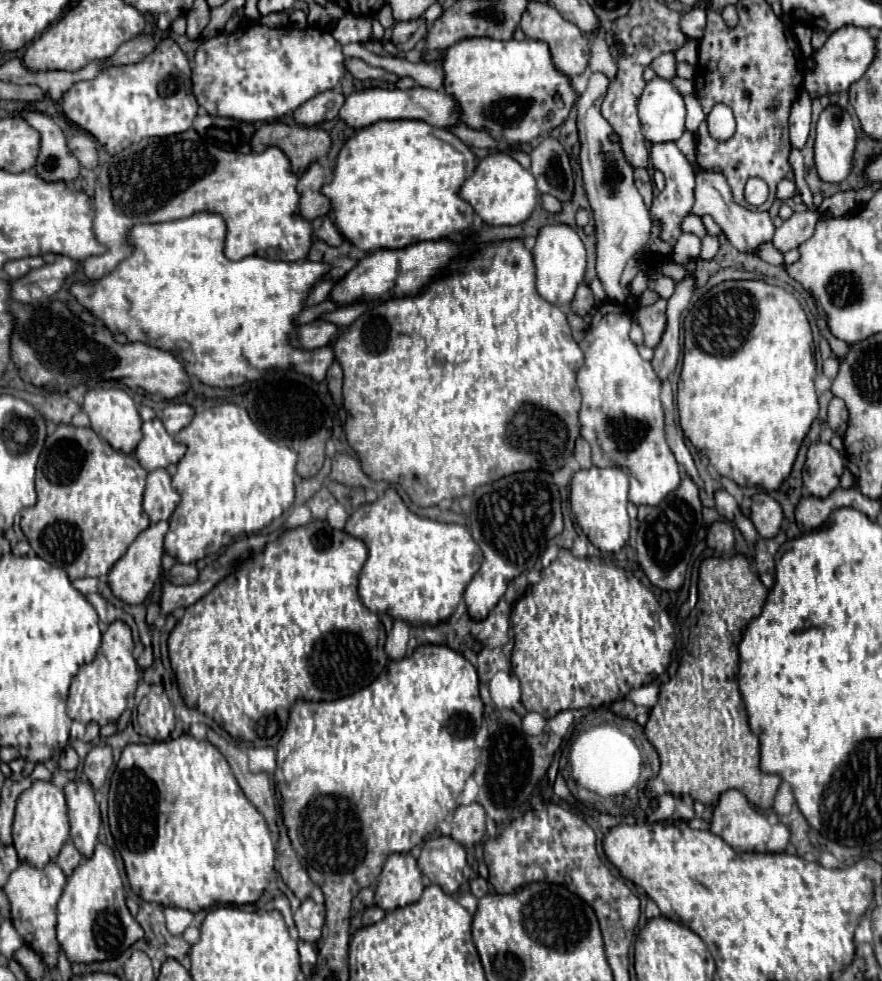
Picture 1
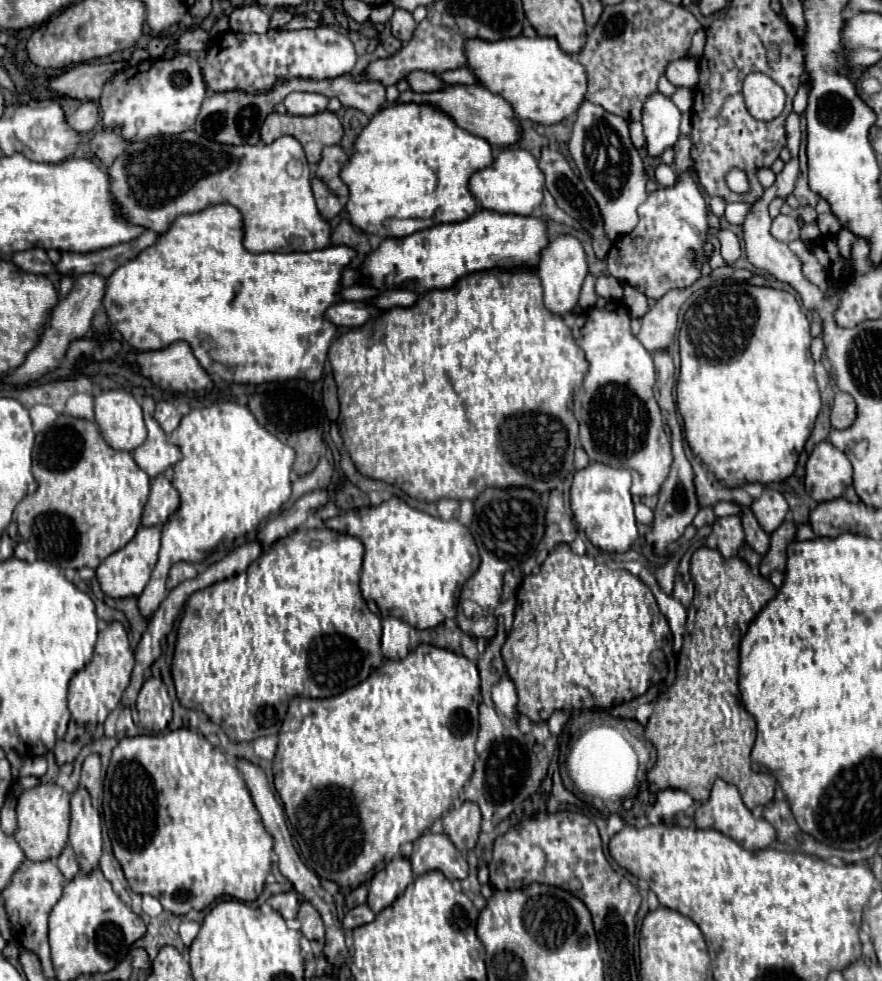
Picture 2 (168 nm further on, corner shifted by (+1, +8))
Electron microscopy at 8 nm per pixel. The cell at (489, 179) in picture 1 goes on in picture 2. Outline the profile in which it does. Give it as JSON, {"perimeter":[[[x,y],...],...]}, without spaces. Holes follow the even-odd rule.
{"perimeter":[[[505,148],[495,156],[495,160],[487,168],[471,176],[469,190],[485,210],[493,210],[499,214],[529,216],[543,200],[543,174],[537,166],[537,160],[527,150]]]}

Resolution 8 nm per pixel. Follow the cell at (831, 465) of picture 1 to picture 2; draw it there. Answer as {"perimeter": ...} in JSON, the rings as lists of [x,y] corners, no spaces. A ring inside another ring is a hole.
{"perimeter":[[[829,440],[813,448],[805,470],[805,490],[815,502],[839,498],[851,484],[851,462]]]}

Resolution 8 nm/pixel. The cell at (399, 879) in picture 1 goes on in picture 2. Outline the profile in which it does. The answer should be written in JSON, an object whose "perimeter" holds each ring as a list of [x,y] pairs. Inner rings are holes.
{"perimeter":[[[403,856],[393,858],[381,872],[377,872],[369,886],[369,898],[367,904],[377,914],[385,906],[389,906],[397,896],[403,894],[403,890],[413,882],[413,870],[411,862]]]}

